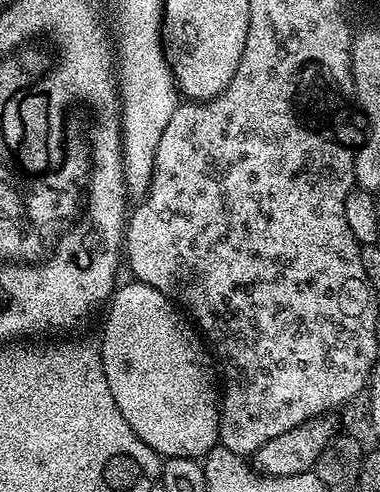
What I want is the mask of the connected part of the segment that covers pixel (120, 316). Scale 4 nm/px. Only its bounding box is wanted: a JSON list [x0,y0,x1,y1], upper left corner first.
[98,279,222,460]

